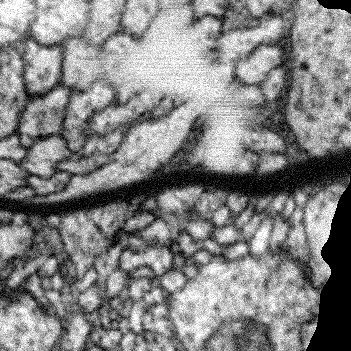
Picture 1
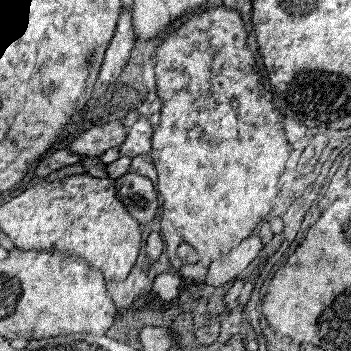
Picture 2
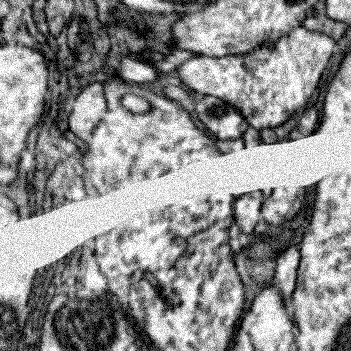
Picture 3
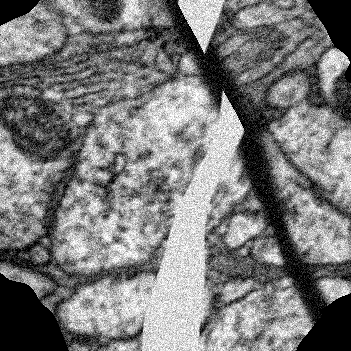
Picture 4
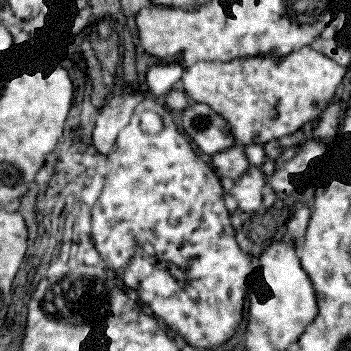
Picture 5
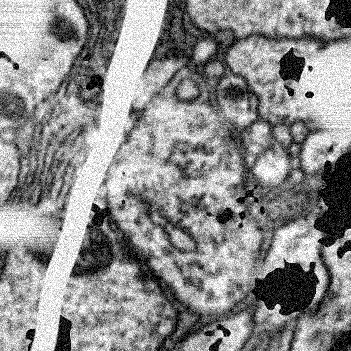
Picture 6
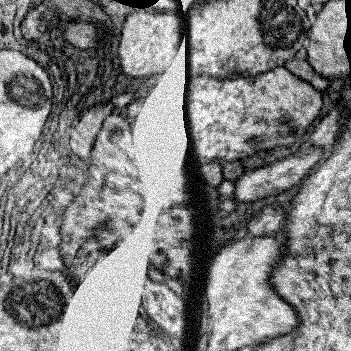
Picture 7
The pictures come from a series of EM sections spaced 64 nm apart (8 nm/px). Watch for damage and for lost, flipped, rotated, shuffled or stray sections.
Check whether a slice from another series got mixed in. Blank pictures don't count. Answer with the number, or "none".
1

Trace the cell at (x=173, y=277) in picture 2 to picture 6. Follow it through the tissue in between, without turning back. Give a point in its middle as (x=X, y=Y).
(x=205, y=49)

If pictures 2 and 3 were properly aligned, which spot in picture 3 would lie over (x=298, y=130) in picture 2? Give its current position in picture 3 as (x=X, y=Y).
(x=91, y=281)

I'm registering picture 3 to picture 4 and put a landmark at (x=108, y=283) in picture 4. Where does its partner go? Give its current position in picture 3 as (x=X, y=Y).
(x=243, y=336)

